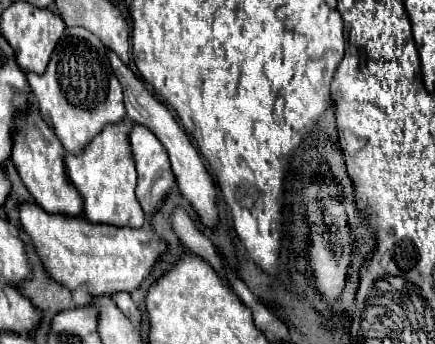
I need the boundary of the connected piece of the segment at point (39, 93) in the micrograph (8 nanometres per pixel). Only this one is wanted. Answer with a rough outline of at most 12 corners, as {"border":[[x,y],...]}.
{"border":[[65,29],[43,75],[27,73],[65,153],[125,117],[105,49]]}

